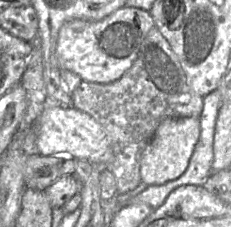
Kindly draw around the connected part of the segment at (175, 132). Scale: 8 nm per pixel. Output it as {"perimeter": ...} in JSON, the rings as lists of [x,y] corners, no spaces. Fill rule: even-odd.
{"perimeter":[[[199,117],[166,118],[157,127],[140,158],[141,181],[146,185],[162,185],[181,176],[200,136]]]}

